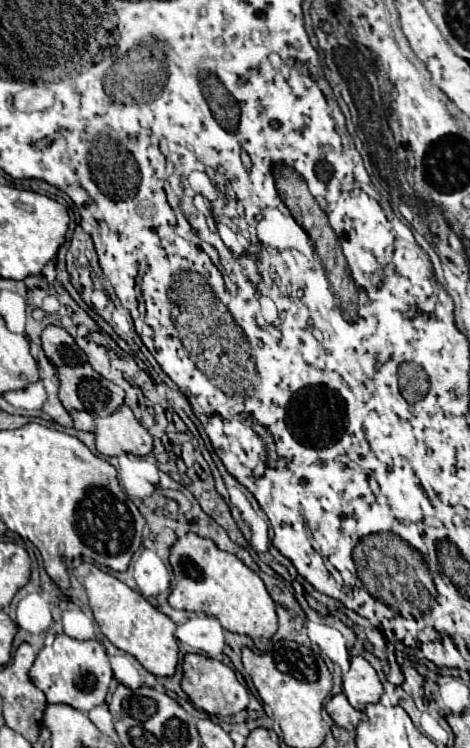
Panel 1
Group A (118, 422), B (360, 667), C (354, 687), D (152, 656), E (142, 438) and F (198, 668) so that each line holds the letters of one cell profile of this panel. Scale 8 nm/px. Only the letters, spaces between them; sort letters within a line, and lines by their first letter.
A E
B C
D
F

